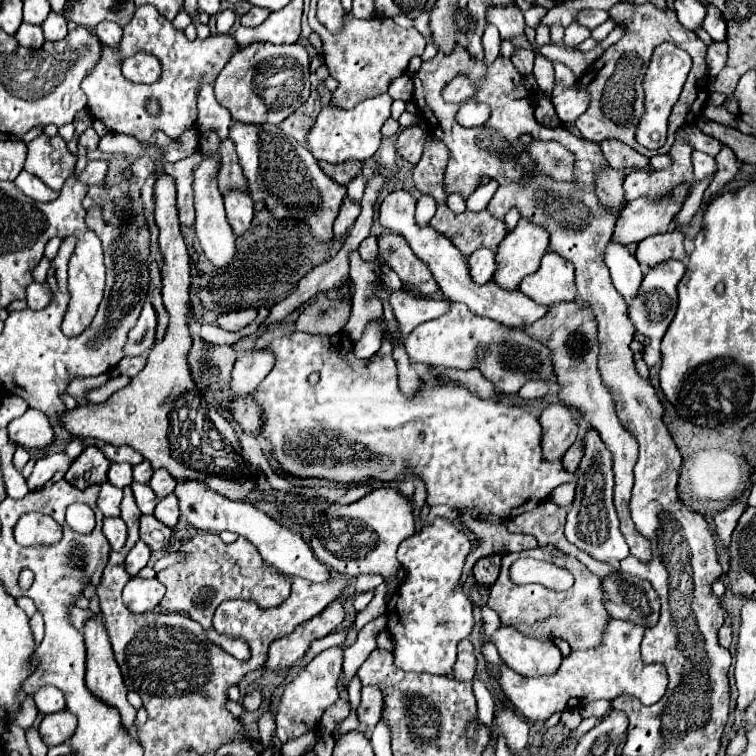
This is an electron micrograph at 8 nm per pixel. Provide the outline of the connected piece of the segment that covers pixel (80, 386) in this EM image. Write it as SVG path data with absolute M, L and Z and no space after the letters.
M105 373L99 375L99 377L76 377L75 381L71 381L71 385L69 385L69 395L75 397L75 401L77 401L79 405L89 403L89 401L87 401L87 393L93 391L93 389L97 389L97 387L101 387L108 379L109 377Z

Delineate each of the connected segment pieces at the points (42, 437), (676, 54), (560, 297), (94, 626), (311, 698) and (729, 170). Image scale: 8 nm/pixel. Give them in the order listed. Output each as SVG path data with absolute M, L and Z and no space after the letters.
M27 409L25 415L21 415L21 417L17 417L15 421L11 421L11 425L9 425L9 437L11 437L17 445L27 447L27 449L47 449L47 447L55 441L55 431L53 431L51 419L49 419L43 411Z
M663 43L653 51L653 57L649 61L649 67L645 77L643 77L643 89L645 89L645 115L641 117L639 125L637 125L637 141L647 147L647 149L659 149L665 143L665 135L667 135L667 119L671 113L673 103L677 103L679 93L683 89L685 77L691 69L691 57L679 49L677 45L671 43Z
M547 251L541 259L541 267L527 275L519 289L539 305L571 301L575 299L573 265L561 255Z
M93 615L85 621L85 627L83 627L83 637L85 637L85 647L87 647L87 687L91 689L91 693L95 693L99 699L107 701L109 705L117 707L119 713L121 713L121 721L125 727L131 727L133 721L135 721L135 709L133 705L127 701L127 687L123 683L123 677L121 677L121 669L113 657L113 649L111 649L111 643L109 643L109 637L107 637L107 629L101 621L99 615Z
M343 645L331 647L323 653L319 653L283 691L281 695L281 703L277 709L277 737L285 743L287 739L299 737L303 733L307 733L309 729L317 727L321 715L325 713L327 707L331 707L337 699L339 699L339 691L337 691L337 683L343 671Z
M723 145L723 149L717 153L715 159L717 159L717 173L715 173L711 185L705 191L705 199L707 201L711 201L735 177L735 173L739 171L739 161L737 161L735 153L729 147Z

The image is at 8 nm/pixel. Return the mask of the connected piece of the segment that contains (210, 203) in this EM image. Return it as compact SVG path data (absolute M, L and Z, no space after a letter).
M203 133L199 139L199 149L207 153L207 159L203 161L203 165L199 165L199 169L195 169L195 211L197 211L197 221L195 221L195 231L199 237L199 243L207 255L207 259L213 263L213 267L217 269L225 269L229 263L233 263L235 259L235 235L225 219L225 209L223 209L223 197L217 189L217 181L215 181L215 165L219 165L219 161L215 161L215 149L219 147L219 137L215 133Z

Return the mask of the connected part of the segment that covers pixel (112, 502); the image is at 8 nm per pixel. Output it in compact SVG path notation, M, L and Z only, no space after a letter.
M111 483L101 485L101 493L97 499L97 507L105 517L119 517L119 505L123 499L123 491Z

